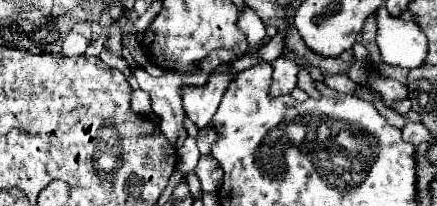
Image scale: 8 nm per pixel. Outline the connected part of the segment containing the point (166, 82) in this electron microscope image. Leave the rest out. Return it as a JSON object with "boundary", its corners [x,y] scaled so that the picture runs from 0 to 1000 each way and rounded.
{"boundary":[[[295,316],[300,364],[318,393],[318,422],[346,461],[350,549],[368,568],[368,646],[400,704],[414,714],[428,636],[419,617],[419,519],[414,519],[414,422],[419,413],[465,413],[478,364],[465,354],[410,354],[410,345],[378,345],[368,374],[346,374],[327,325]]]}

